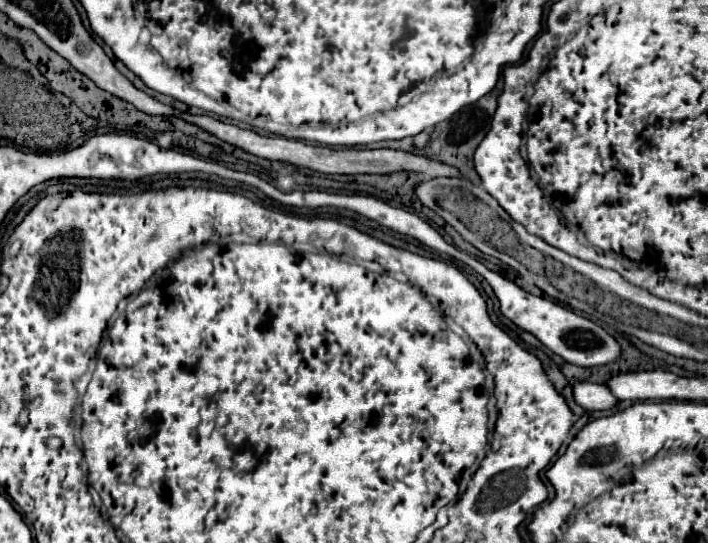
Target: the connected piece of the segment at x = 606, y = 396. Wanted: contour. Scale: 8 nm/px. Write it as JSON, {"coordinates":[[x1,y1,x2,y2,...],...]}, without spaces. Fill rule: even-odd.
{"coordinates":[[582,381,572,385,572,393,574,393,574,401,586,411,604,411,616,405,616,397,610,393,606,385]]}

